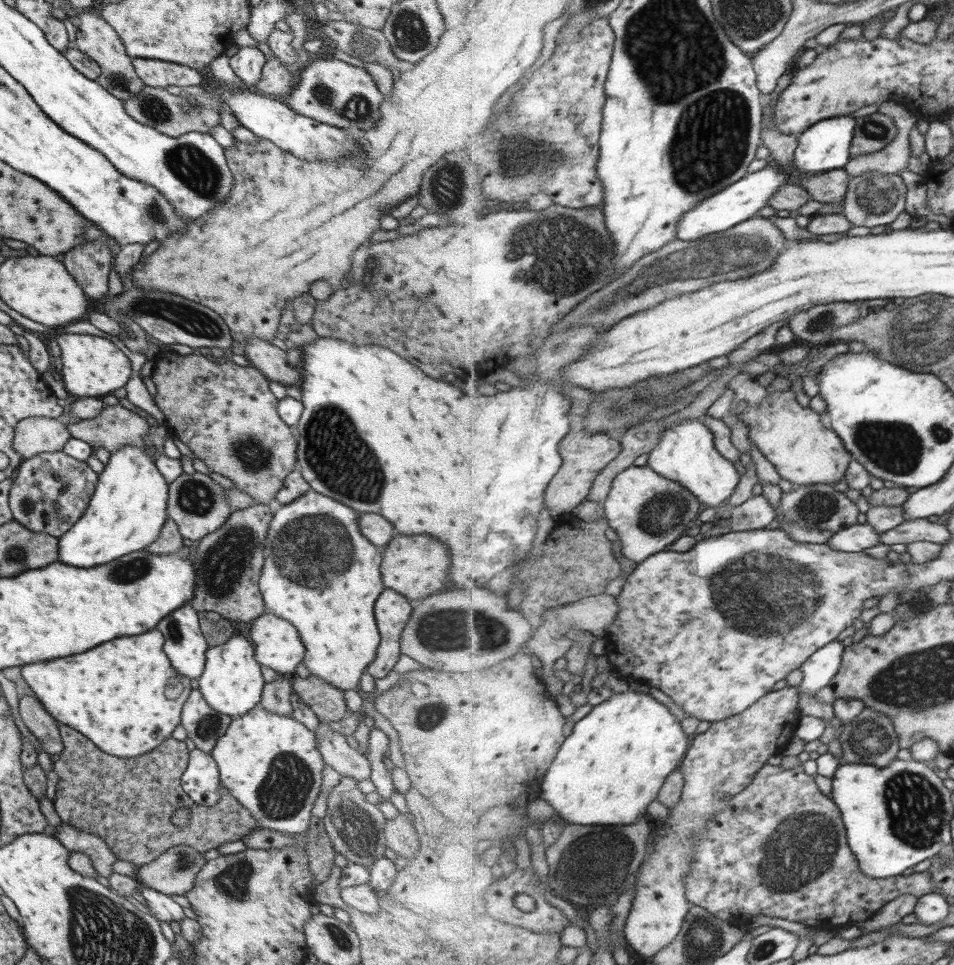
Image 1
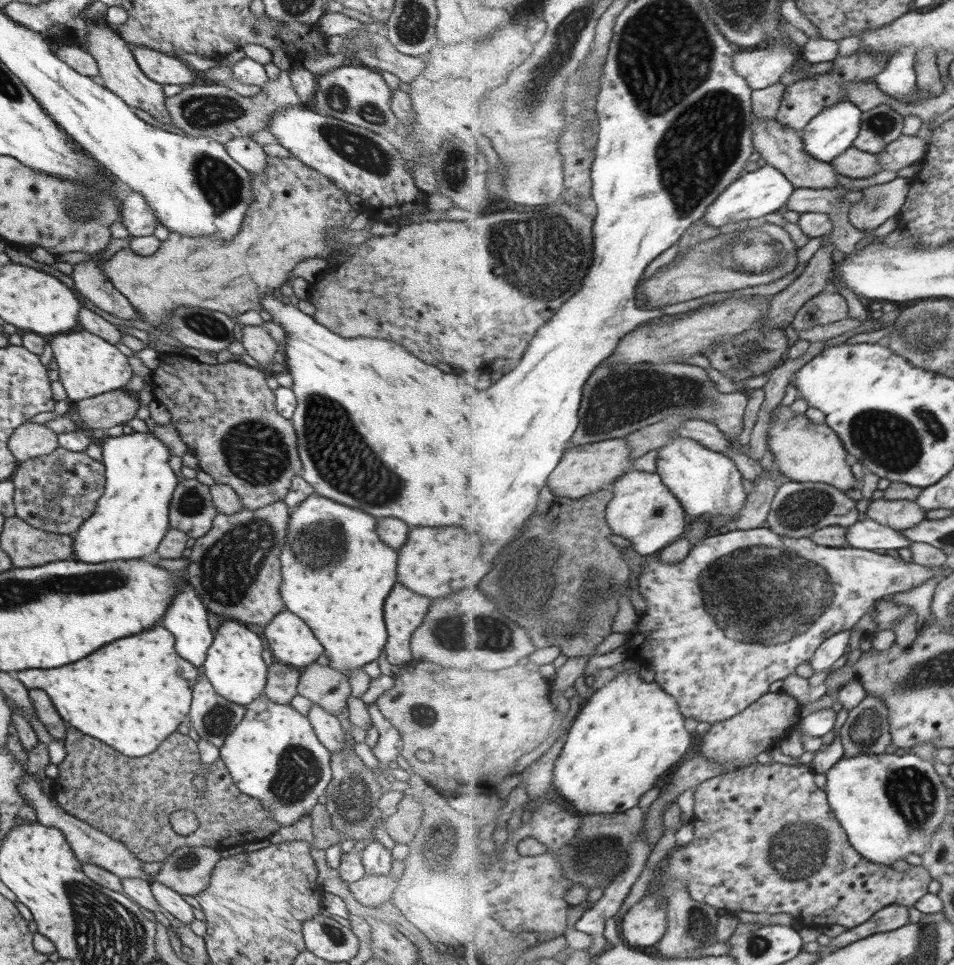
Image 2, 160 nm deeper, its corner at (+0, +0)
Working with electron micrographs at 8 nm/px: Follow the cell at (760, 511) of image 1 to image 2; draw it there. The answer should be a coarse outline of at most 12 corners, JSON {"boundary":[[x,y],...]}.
{"boundary":[[764,471],[754,483],[740,530],[768,520],[779,491],[776,476]]}

